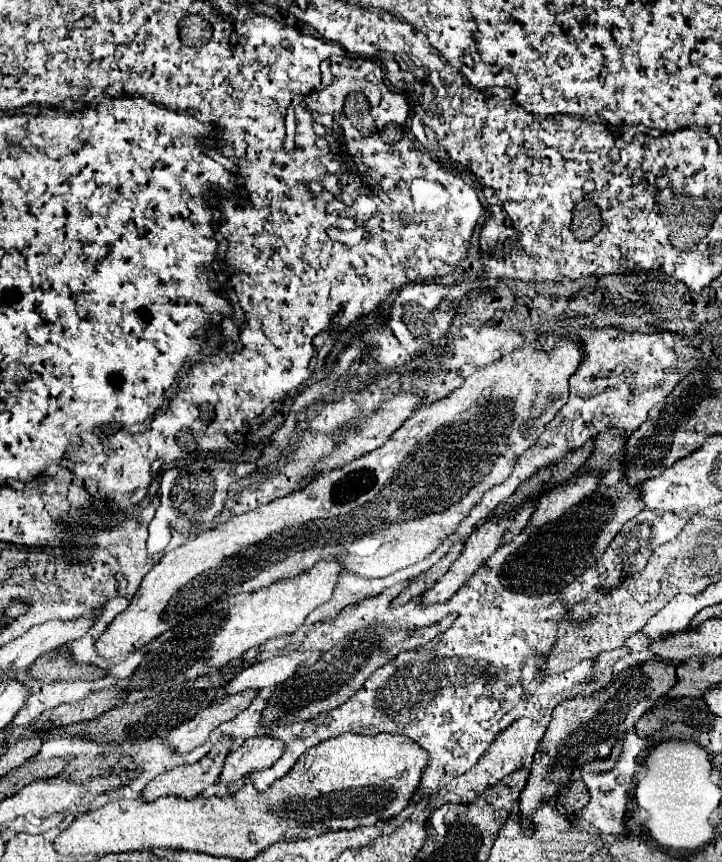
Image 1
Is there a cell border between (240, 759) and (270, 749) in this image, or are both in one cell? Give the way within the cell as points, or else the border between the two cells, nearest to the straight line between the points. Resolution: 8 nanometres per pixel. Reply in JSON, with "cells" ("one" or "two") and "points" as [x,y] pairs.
{"cells":"one","points":[[255,754]]}

